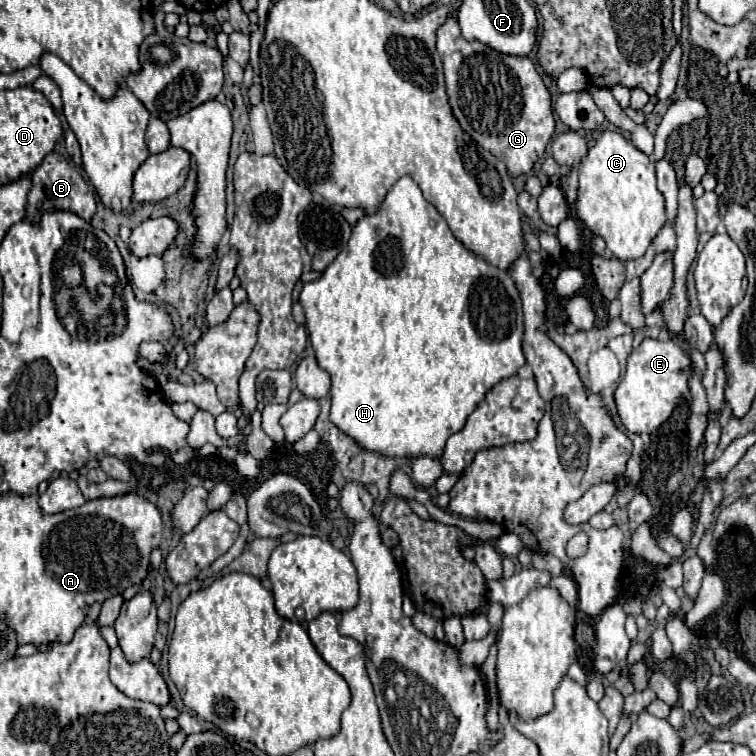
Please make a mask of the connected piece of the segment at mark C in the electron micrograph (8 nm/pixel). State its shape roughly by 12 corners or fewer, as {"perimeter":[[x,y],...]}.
{"perimeter":[[604,130],[576,214],[622,262],[666,224],[654,162]]}

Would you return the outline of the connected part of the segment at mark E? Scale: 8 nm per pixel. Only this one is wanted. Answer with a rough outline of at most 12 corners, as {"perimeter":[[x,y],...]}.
{"perimeter":[[646,338],[614,392],[624,426],[656,432],[690,396],[692,360]]}

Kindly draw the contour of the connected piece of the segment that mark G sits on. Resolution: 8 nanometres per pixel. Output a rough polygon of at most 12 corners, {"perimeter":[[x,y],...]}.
{"perimeter":[[438,30],[462,130],[512,178],[556,128],[532,60]]}

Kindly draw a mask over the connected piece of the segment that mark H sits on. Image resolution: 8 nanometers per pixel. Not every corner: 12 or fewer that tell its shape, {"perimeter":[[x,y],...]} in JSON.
{"perimeter":[[410,176],[300,294],[330,420],[440,460],[522,302]]}

